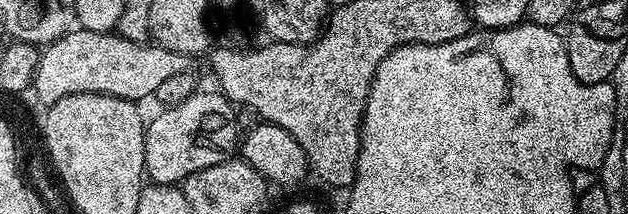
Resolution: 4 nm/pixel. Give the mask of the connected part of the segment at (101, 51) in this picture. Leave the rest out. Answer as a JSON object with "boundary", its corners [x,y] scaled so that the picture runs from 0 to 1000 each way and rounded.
{"boundary":[[[115,136],[99,164],[91,192],[73,206],[62,262],[53,383],[53,430],[70,491],[89,481],[97,453],[110,453],[123,435],[154,435],[156,444],[178,444],[188,463],[221,467],[248,435],[252,402],[261,393],[272,360],[295,346],[301,332],[299,262],[275,248],[269,229],[234,201],[213,201],[191,154],[175,145],[135,145]]]}

